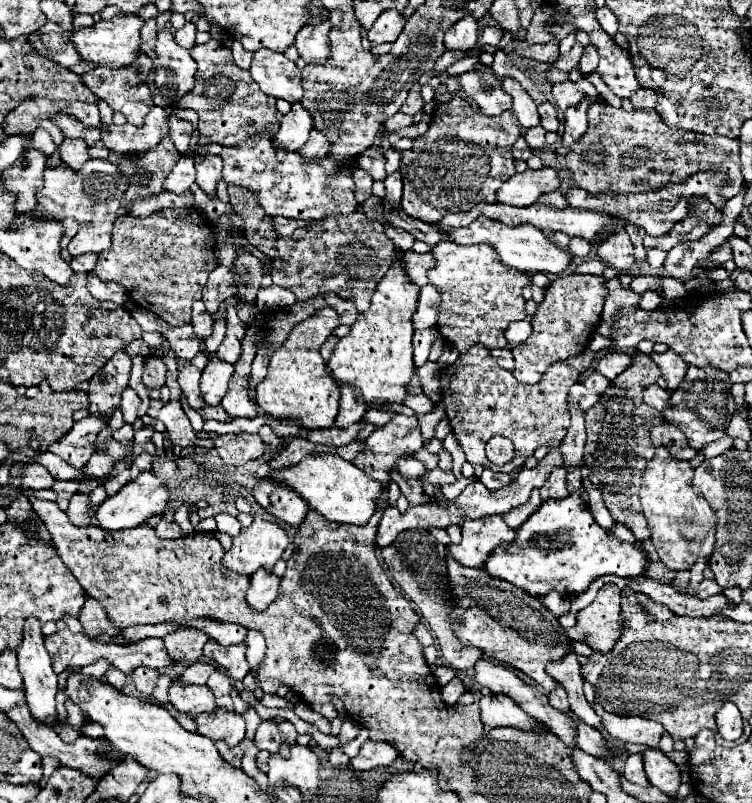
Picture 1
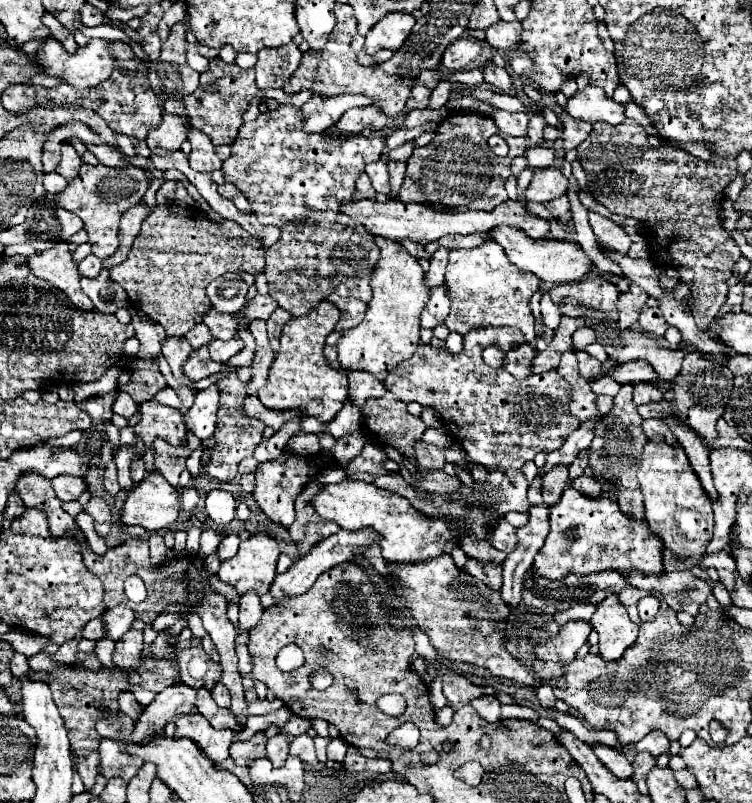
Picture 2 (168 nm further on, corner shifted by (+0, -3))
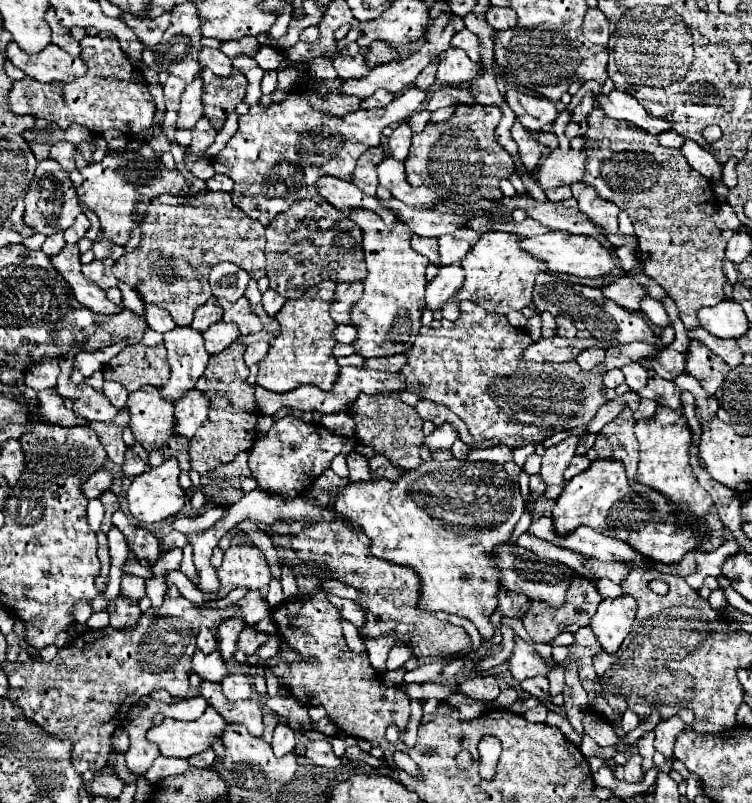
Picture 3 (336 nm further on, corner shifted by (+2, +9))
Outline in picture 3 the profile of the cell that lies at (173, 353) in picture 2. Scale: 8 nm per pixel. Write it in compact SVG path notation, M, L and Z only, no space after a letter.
M145 304L145 310L147 310L147 324L155 332L165 334L177 326L165 308L159 308L155 304Z

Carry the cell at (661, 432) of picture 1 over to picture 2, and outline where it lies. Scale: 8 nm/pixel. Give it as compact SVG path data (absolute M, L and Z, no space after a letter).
M643 420L641 428L647 434L647 438L653 438L655 434L661 434L661 436L665 436L667 442L675 442L673 432L667 428L667 424L663 420Z

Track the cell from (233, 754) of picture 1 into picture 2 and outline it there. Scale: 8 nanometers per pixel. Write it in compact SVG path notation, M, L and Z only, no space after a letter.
M263 732L255 733L248 741L235 742L231 746L231 758L239 764L239 766L247 766L257 758L266 757L267 737Z

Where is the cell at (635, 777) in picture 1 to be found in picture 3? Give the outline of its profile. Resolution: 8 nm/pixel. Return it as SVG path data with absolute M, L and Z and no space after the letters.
M649 732L649 734L645 734L643 738L637 740L637 750L643 756L643 772L647 772L647 770L653 768L653 752L655 752L653 740L655 740L653 732Z

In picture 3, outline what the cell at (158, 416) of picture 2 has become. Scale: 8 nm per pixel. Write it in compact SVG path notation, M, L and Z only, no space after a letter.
M147 386L131 392L127 408L133 436L147 452L163 448L175 434L175 406L161 396L159 388Z

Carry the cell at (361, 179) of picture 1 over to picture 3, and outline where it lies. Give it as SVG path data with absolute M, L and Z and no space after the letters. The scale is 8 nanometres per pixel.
M371 148L357 160L357 166L355 166L355 172L353 172L353 184L369 196L375 196L375 190L379 186L377 176L375 176L377 160L383 160L383 150Z

